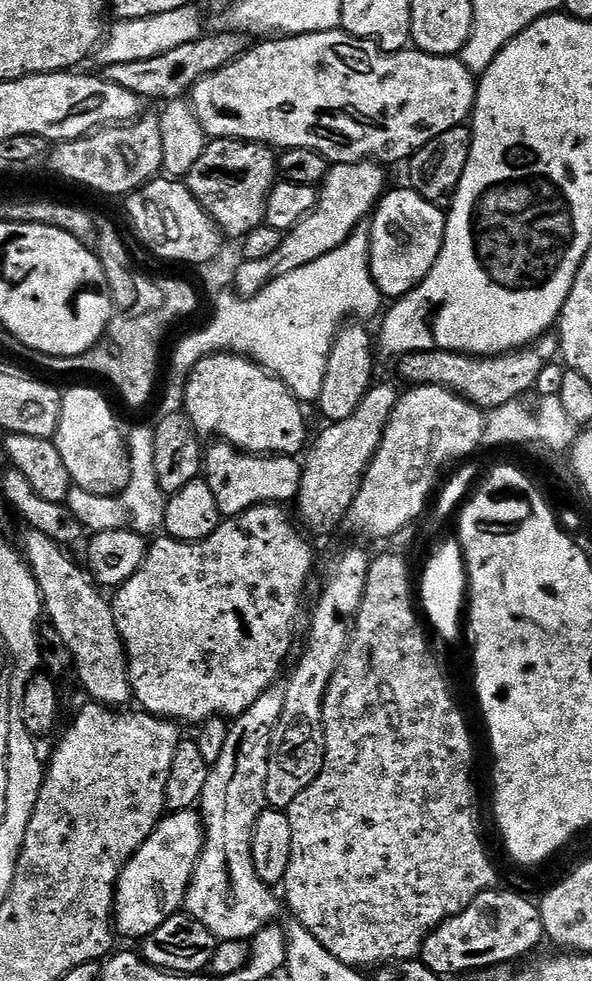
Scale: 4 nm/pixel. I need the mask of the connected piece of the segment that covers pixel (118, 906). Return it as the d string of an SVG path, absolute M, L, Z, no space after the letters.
M191 808L181 812L169 811L160 825L142 842L116 879L113 901L115 931L126 938L143 940L162 926L184 906L198 858L204 849L204 822L199 811Z

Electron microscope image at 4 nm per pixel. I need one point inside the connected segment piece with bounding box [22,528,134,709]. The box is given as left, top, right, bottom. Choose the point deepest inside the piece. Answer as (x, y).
(71, 601)

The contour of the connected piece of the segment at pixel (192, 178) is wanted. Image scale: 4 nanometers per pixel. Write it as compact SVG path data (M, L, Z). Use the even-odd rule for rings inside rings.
M213 139L204 147L202 158L194 162L194 170L186 178L190 194L204 207L209 218L216 223L225 237L246 237L256 227L264 224L264 207L270 190L278 182L278 156L267 144L253 144L247 140Z

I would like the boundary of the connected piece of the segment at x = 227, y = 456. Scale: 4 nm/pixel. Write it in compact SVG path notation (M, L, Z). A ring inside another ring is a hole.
M212 442L204 454L202 479L214 493L214 502L218 502L221 517L231 518L259 504L284 506L295 501L302 482L302 464L294 456L241 452L232 444Z

